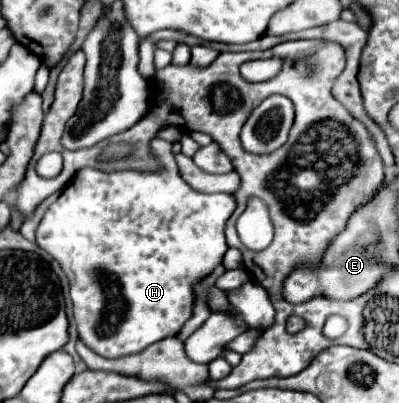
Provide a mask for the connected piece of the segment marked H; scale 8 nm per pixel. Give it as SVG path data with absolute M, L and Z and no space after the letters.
M154 137L150 141L150 149L152 149L152 155L156 157L156 161L160 163L160 169L156 169L156 171L136 171L136 169L100 171L100 169L92 169L92 167L80 169L74 175L74 179L66 185L66 189L58 197L58 201L50 205L50 209L46 211L46 215L40 221L40 227L36 231L36 243L46 253L50 253L60 263L62 271L68 275L70 297L72 297L72 303L74 303L74 319L76 319L76 329L78 329L80 339L94 353L98 353L102 357L108 357L108 359L134 355L134 353L144 351L148 345L152 345L160 339L174 337L180 331L180 327L184 325L184 321L192 315L192 299L194 299L192 297L192 285L194 285L194 281L208 275L216 265L220 265L222 259L224 259L224 253L228 251L226 237L224 237L224 225L236 209L234 195L230 195L230 193L210 193L210 195L208 193L198 193L188 183L184 183L184 179L180 179L180 175L178 175L176 163L174 163L172 143Z

